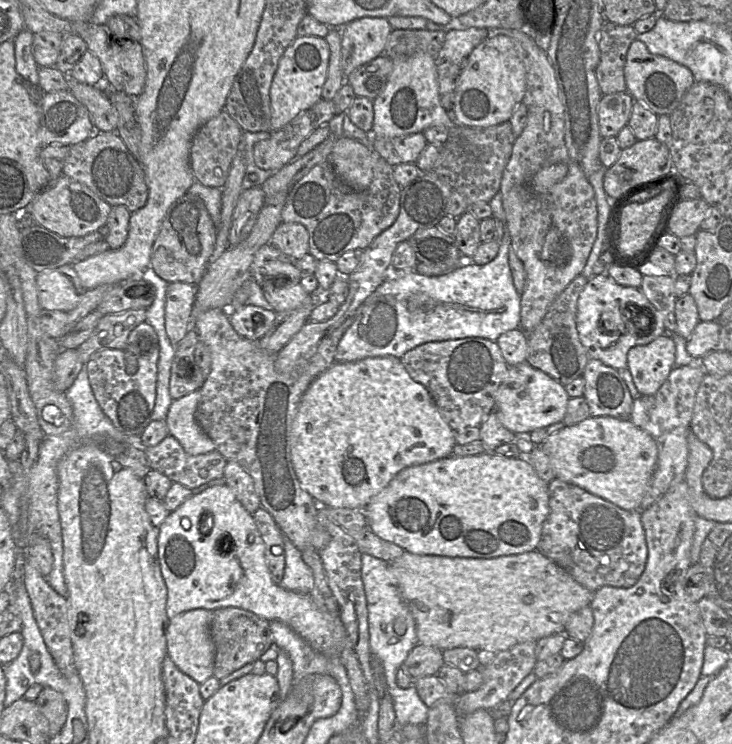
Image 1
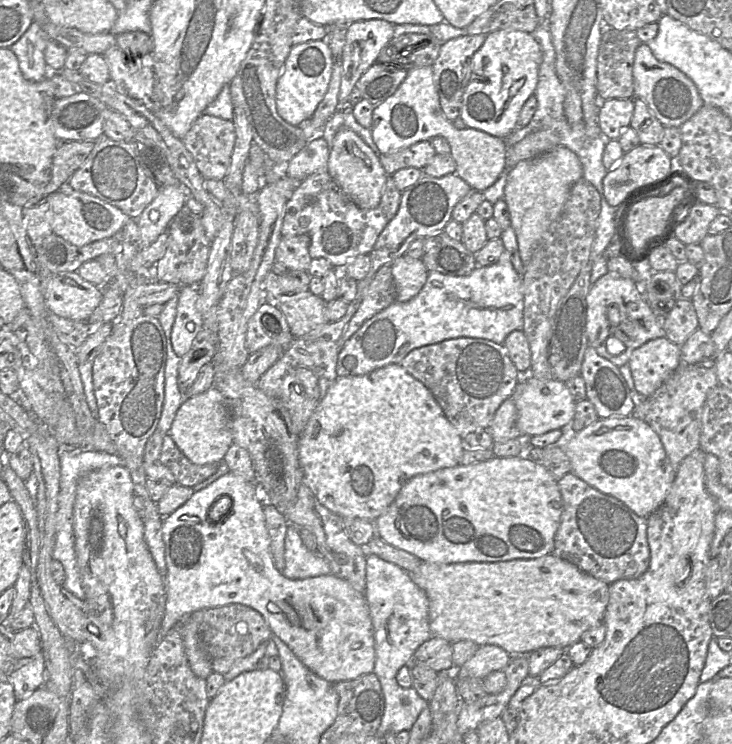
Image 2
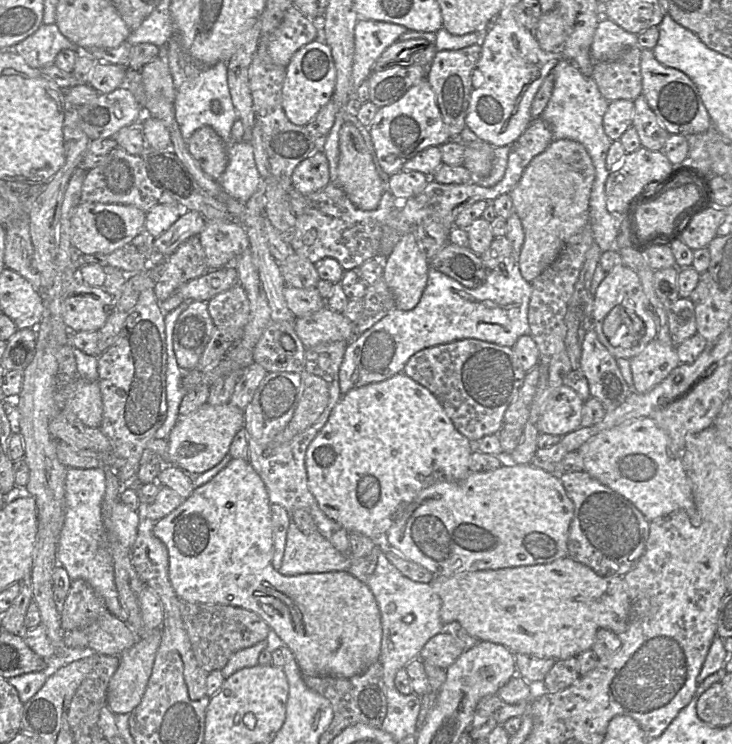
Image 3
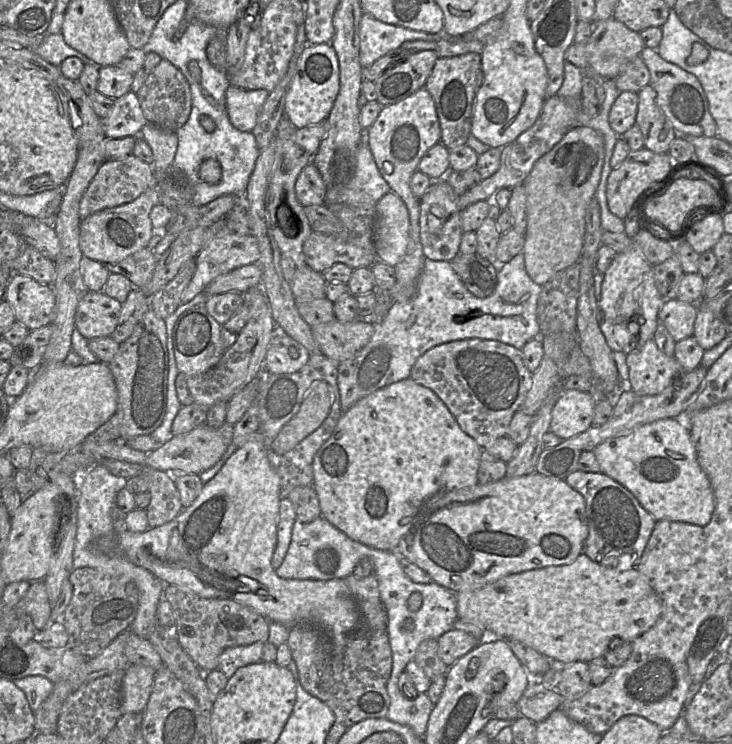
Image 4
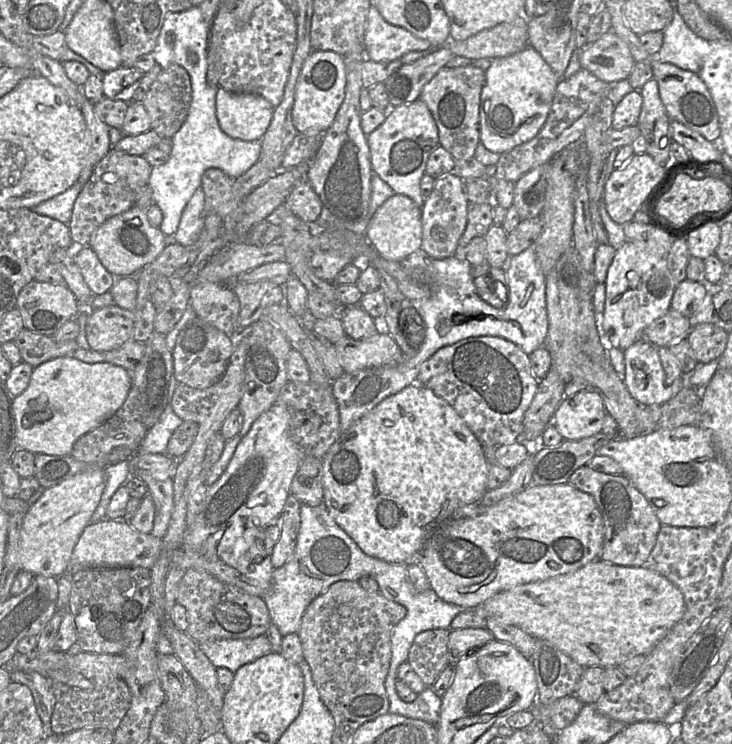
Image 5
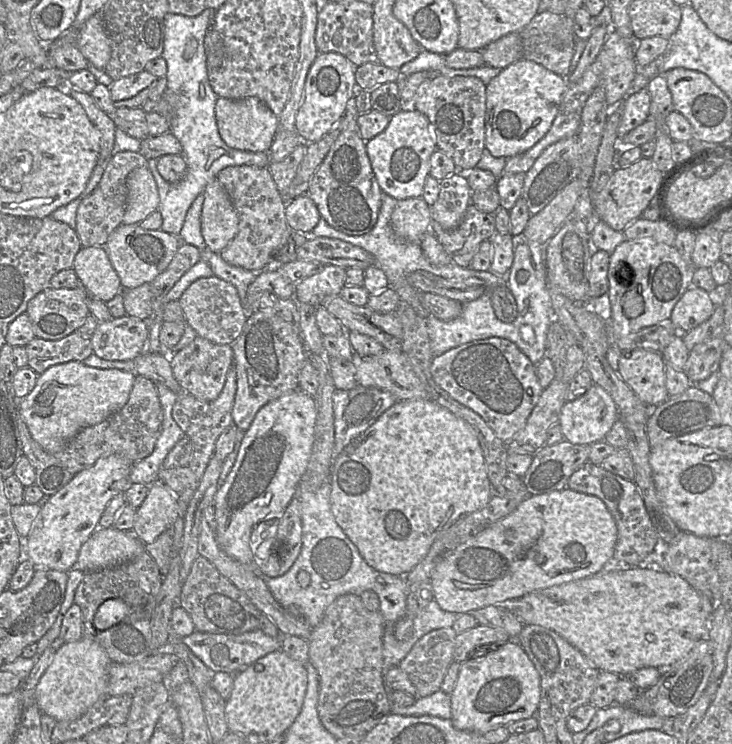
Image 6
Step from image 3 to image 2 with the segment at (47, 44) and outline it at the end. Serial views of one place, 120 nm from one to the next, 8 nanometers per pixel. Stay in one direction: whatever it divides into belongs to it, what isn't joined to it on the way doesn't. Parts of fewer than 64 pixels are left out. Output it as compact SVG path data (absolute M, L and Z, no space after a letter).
M33 21L21 38L9 47L27 80L40 82L48 76L50 69L44 59L44 50L49 40L41 26Z

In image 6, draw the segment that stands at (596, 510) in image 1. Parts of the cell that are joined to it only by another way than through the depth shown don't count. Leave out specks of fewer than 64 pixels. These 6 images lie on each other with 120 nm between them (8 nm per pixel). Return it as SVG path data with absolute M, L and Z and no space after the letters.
M586 462L569 477L567 487L599 497L609 509L617 526L617 541L613 558L626 562L632 567L638 567L638 564L654 551L658 535L634 481L625 480L598 464Z

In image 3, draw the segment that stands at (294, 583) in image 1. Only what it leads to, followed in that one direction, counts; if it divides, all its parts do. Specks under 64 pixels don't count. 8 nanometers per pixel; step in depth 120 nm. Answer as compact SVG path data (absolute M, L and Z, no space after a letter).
M290 521L284 556L279 571L283 575L348 570L349 554L338 551L319 530L304 534Z

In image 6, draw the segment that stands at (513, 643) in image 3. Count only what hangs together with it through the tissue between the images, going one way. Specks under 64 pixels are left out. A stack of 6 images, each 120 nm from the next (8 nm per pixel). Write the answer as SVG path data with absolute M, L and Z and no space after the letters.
M649 568L600 571L597 574L531 591L511 599L507 607L524 625L549 628L577 648L598 670L619 676L643 667L658 668L684 661L701 640L708 640L711 631L711 601L699 594L682 577Z

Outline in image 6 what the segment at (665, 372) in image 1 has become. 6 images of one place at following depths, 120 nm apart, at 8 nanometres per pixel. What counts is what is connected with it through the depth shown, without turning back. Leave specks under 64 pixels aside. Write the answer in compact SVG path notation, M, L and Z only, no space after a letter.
M645 349L623 350L616 372L646 405L659 405L669 397L661 353Z

